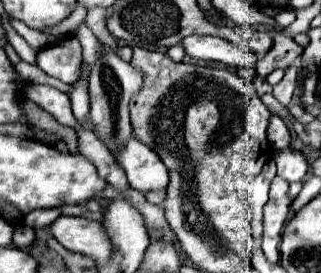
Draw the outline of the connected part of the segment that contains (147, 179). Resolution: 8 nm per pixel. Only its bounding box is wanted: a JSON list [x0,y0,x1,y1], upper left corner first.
[116,137,168,189]

